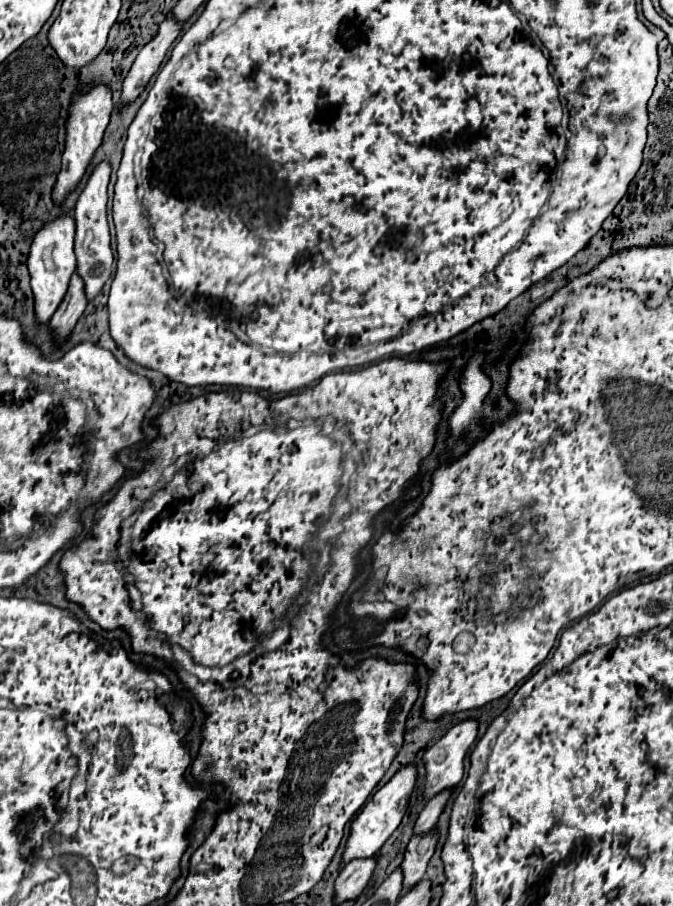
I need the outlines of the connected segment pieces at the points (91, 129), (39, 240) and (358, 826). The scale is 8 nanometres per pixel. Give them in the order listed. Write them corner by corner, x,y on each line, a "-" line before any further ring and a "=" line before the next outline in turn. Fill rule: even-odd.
94,86
86,94
76,94
74,96
74,102
68,110
70,116
68,116
68,122
66,122
68,136
66,136
66,150
64,150
64,156
62,156
62,170
60,170
58,180
54,184
54,190
52,190
54,204
60,206
70,196
70,192
76,190
76,186
80,184
96,148
102,142
102,136
104,136
104,130
110,122
112,110
114,110
112,92
106,86
=
60,216
48,224
36,234
30,256
28,256
28,270
32,276
32,292
34,292
34,312
36,312
36,324
48,324
56,308
60,306
70,276
74,274
74,218
72,216
=
406,764
372,796
372,800
362,808
362,812
352,822
352,830
350,830
346,850
344,850
342,864
346,864
346,860
354,860
358,856
372,856
374,852
378,852
382,848
382,844
398,828
398,824
400,824
400,820
408,808
410,794
412,794
414,784
416,784
416,776
418,776
416,764

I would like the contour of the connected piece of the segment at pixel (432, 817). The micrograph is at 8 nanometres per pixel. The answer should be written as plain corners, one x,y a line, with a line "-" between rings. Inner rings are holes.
446,788
442,792
438,792
438,796
434,796
434,798
428,800
428,804
424,806
424,810
418,816
414,832
426,832
426,830
430,830
438,822
438,816
442,814
442,810
444,810
450,794
452,794
452,788

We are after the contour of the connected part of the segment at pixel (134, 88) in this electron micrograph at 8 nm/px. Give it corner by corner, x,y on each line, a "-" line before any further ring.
166,18
160,24
160,32
154,36
152,42
148,42
142,48
142,52
136,56
128,76
124,78
122,96
120,96
120,106
122,108
132,104
142,94
142,90
146,88
150,78
158,72
160,64
164,62
164,56
166,56
168,48
174,44
174,40
178,38
180,32
182,32
182,28
170,28
170,18

